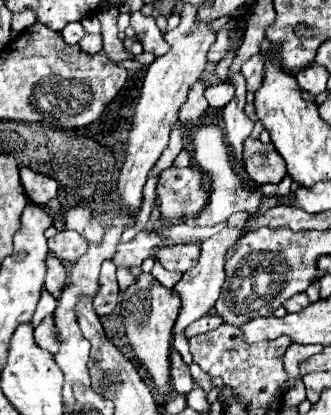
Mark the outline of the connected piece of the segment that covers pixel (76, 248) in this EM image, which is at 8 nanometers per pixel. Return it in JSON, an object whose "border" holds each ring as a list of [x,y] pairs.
{"border":[[[62,230],[48,240],[48,248],[60,260],[74,264],[88,250],[88,242],[74,230]]]}

